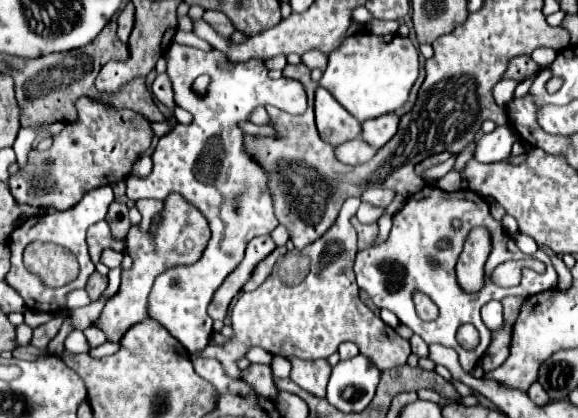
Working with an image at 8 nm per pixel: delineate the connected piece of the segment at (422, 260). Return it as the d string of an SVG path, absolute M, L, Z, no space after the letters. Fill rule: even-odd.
M425 186L423 190L419 190L419 194L407 198L405 206L395 214L393 220L393 228L389 232L389 238L383 244L375 244L371 248L365 248L361 252L357 252L355 258L355 275L357 284L361 290L365 290L369 294L369 298L373 300L373 304L377 308L387 308L393 314L397 314L397 318L401 320L401 324L409 326L415 334L419 334L427 344L443 344L453 348L459 354L459 362L461 368L465 372L471 372L483 352L487 350L489 342L491 342L491 332L489 328L483 324L481 320L481 306L487 304L491 298L499 300L505 296L533 296L545 290L555 290L557 288L557 272L553 268L553 262L549 258L549 266L543 274L523 268L523 278L517 286L513 288L503 288L497 286L491 280L493 270L505 262L505 260L521 260L527 258L513 242L513 238L493 220L493 216L489 214L489 206L487 202L477 196L471 190L459 190L459 192L443 192L437 186ZM459 218L463 222L461 230L453 230L451 228L451 220ZM475 226L483 226L483 228L491 228L491 244L493 250L489 254L487 266L485 266L485 286L481 292L477 294L465 294L455 280L455 264L457 258L463 250L463 242L467 238L467 234L475 228ZM441 240L449 240L447 248L437 248L437 244ZM429 258L435 258L439 262L437 268L429 266ZM415 292L423 292L427 294L437 306L439 306L439 320L437 322L423 322L417 314L415 314L415 304L413 304L413 294ZM471 322L479 334L481 334L481 342L479 346L471 352L471 350L463 350L457 340L455 340L455 332L461 324Z

